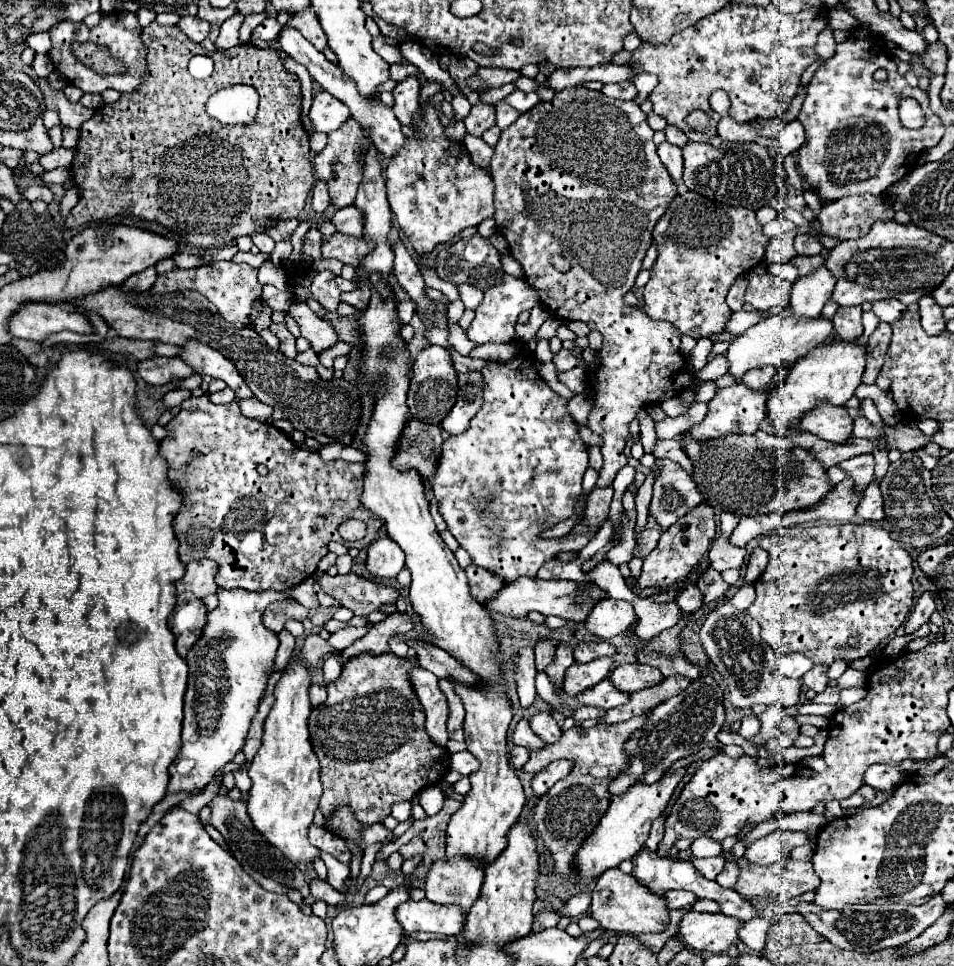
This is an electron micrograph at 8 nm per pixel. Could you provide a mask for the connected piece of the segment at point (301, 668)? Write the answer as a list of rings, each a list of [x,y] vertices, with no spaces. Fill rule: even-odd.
[[[291,661],[275,685],[275,703],[265,719],[263,745],[249,767],[249,777],[253,779],[247,793],[249,817],[255,829],[291,863],[311,863],[321,857],[321,849],[311,845],[307,837],[323,791],[319,781],[319,761],[311,749],[307,731],[307,717],[311,713],[309,685],[311,677],[307,663]]]

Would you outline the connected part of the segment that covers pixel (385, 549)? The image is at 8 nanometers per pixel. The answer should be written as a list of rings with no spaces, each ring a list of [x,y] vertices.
[[[379,537],[369,549],[365,567],[373,577],[379,579],[395,579],[399,571],[405,565],[405,553],[397,543],[393,543],[389,537]]]

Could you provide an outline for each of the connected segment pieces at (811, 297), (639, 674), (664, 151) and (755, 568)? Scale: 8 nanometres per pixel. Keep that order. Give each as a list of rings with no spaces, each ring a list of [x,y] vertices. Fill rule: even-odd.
[[[821,265],[811,275],[801,277],[793,283],[793,293],[789,301],[789,313],[799,313],[807,319],[817,319],[831,299],[835,279],[833,275]]]
[[[627,663],[627,665],[619,665],[611,671],[609,681],[613,683],[613,687],[617,687],[619,691],[625,693],[633,693],[651,685],[657,685],[661,681],[661,671],[657,671],[655,667],[643,665],[643,663]]]
[[[663,141],[663,143],[657,147],[657,151],[659,151],[659,157],[661,157],[663,165],[667,167],[671,179],[673,179],[675,183],[679,183],[679,181],[681,181],[681,175],[683,175],[681,149],[675,147],[675,145],[671,145],[671,143],[667,143],[667,141]]]
[[[757,547],[757,549],[751,553],[749,565],[747,565],[747,573],[745,573],[745,581],[747,581],[747,583],[755,583],[755,581],[761,577],[761,573],[765,571],[765,567],[767,567],[767,563],[769,563],[767,555],[769,555],[769,553],[767,553],[765,549],[761,549],[761,547]]]

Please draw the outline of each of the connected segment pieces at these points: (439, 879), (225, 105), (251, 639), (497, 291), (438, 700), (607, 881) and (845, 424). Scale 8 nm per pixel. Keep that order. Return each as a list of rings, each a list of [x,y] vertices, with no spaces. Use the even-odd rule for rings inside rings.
[[[437,859],[431,863],[427,877],[425,877],[425,895],[429,901],[439,903],[439,905],[449,905],[457,903],[459,907],[465,907],[465,913],[475,905],[481,887],[485,881],[485,869],[481,863],[473,863],[473,859]]]
[[[245,83],[223,87],[209,97],[205,111],[227,125],[249,125],[257,115],[257,89]]]
[[[305,579],[297,587],[291,587],[287,591],[245,591],[245,589],[219,589],[219,605],[207,613],[207,625],[203,627],[201,639],[189,649],[185,661],[189,665],[189,683],[187,683],[187,693],[185,693],[185,719],[183,719],[183,751],[179,759],[169,767],[169,787],[167,793],[177,793],[177,791],[195,791],[207,787],[207,783],[215,777],[215,773],[229,763],[235,753],[245,745],[245,737],[249,731],[249,725],[259,709],[259,699],[265,693],[267,679],[275,671],[275,653],[279,647],[279,639],[273,631],[269,631],[261,615],[267,609],[271,601],[281,601],[285,597],[301,597],[301,603],[307,609],[319,607],[317,595],[313,591],[313,579]],[[181,759],[193,759],[193,767],[189,771],[179,771],[177,763]]]
[[[511,275],[503,277],[503,283],[491,287],[485,291],[485,299],[483,303],[475,309],[475,319],[467,331],[467,337],[477,343],[509,343],[515,339],[515,323],[517,323],[517,315],[523,311],[531,311],[533,303],[539,303],[537,291],[533,287],[529,287],[529,283],[525,279],[515,279]]]
[[[413,667],[413,671],[409,671],[413,689],[423,705],[423,711],[427,715],[425,719],[425,729],[431,737],[431,741],[439,747],[445,747],[445,743],[449,741],[447,737],[447,715],[449,715],[449,707],[447,707],[447,699],[441,693],[439,685],[437,685],[437,677],[423,669],[423,667]]]
[[[621,869],[605,871],[593,889],[593,903],[591,903],[591,917],[599,921],[599,925],[607,931],[617,933],[661,933],[669,925],[669,907],[663,897],[651,893],[647,887],[637,883],[633,875],[625,875]]]
[[[819,403],[813,411],[805,411],[805,419],[801,419],[801,429],[827,441],[843,443],[853,431],[853,419],[847,415],[845,407]]]

